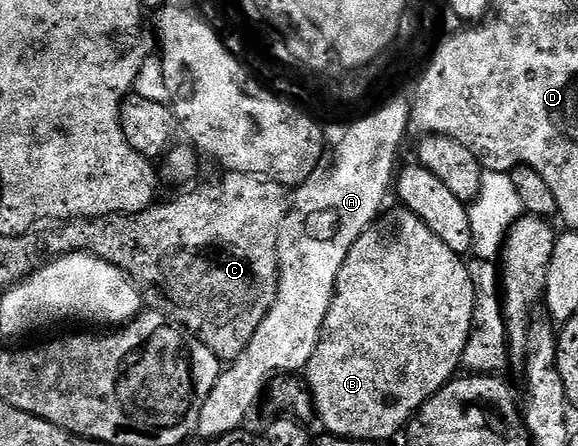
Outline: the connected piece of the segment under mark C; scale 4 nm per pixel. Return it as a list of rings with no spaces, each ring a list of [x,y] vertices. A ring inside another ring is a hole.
[[[241,172],[223,173],[221,180],[212,180],[209,184],[204,184],[201,188],[196,188],[193,192],[188,192],[185,196],[180,196],[177,200],[172,200],[169,204],[157,202],[146,210],[137,212],[115,212],[109,216],[94,216],[91,218],[81,218],[65,223],[60,232],[61,249],[64,250],[83,250],[91,252],[93,256],[101,256],[106,262],[118,266],[127,274],[129,280],[136,285],[140,292],[141,301],[151,311],[161,312],[163,316],[169,316],[176,323],[181,324],[187,332],[197,336],[204,345],[208,347],[216,359],[221,362],[233,362],[244,352],[244,348],[250,342],[266,318],[268,311],[275,304],[276,295],[279,292],[279,258],[276,247],[279,242],[279,230],[282,222],[286,218],[290,207],[290,192],[287,187],[273,180],[267,180],[264,176],[247,176]]]

